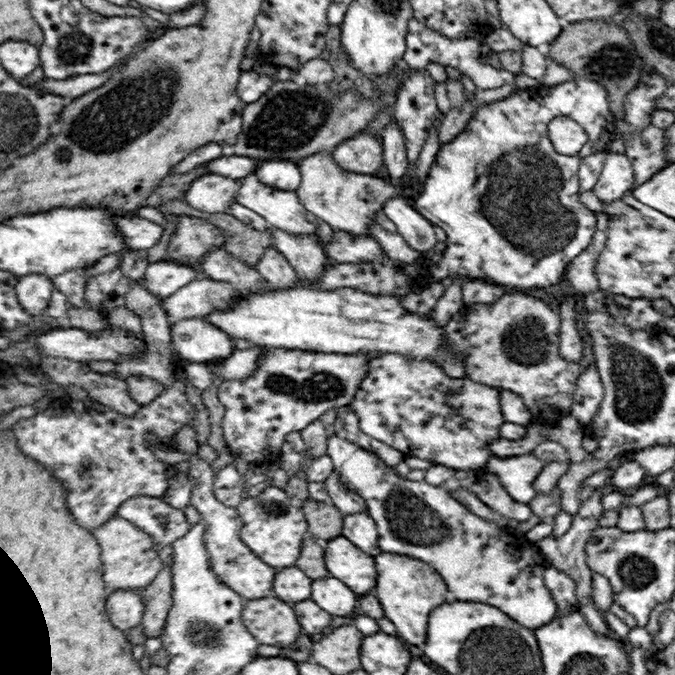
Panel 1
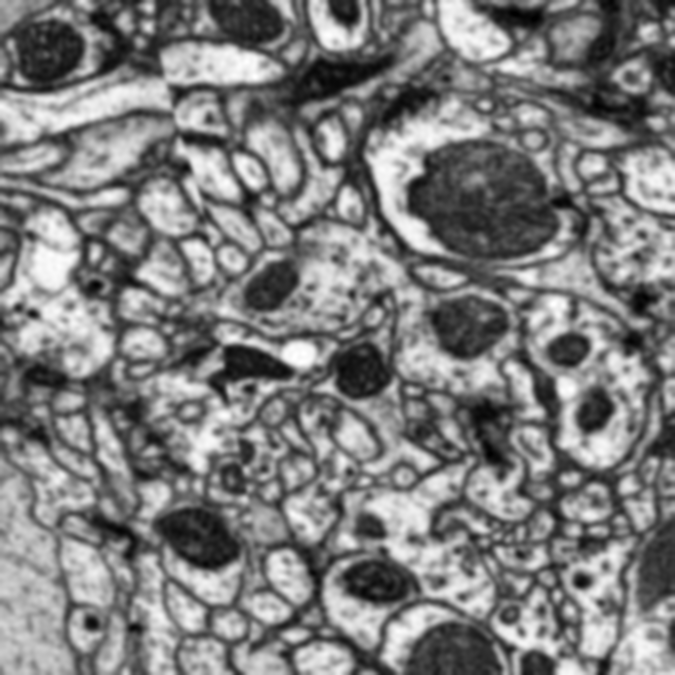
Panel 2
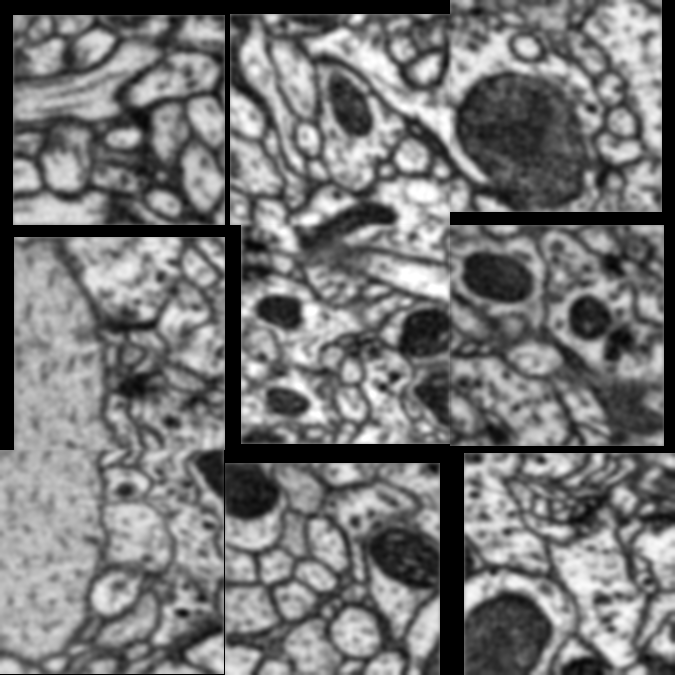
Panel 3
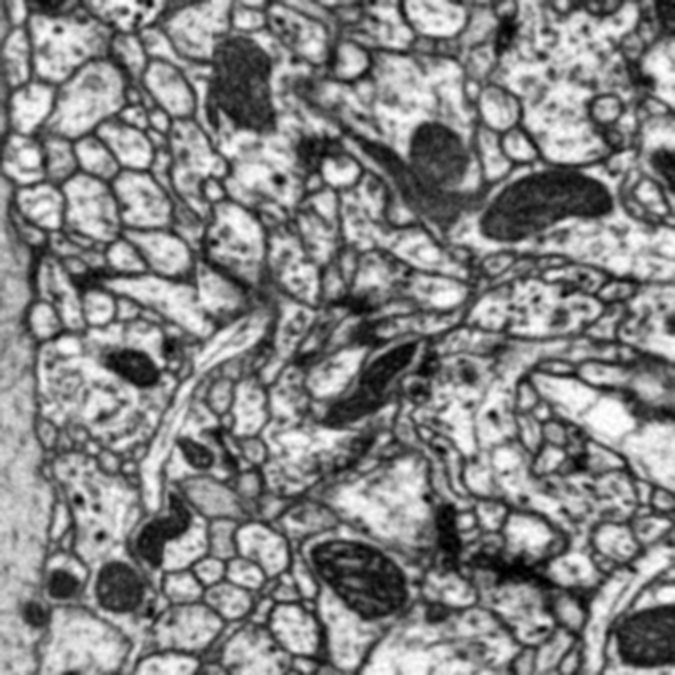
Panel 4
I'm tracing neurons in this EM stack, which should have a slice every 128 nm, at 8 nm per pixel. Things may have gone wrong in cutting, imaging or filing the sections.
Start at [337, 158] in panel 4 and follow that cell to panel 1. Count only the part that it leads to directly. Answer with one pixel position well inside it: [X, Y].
[420, 235]

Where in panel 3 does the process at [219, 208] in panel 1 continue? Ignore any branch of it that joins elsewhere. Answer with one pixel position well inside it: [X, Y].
[208, 121]

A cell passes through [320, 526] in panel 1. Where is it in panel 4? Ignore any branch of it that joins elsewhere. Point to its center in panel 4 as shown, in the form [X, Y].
[211, 499]

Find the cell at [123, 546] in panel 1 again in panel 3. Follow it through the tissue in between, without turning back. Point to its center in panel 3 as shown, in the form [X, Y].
[137, 539]

